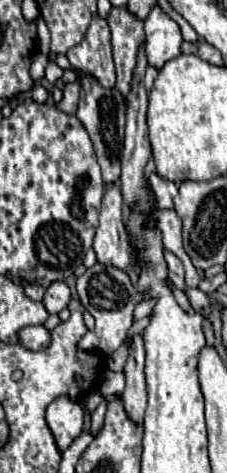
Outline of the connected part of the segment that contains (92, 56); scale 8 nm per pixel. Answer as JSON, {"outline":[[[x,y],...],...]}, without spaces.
{"outline":[[[95,16],[91,26],[81,44],[73,46],[67,52],[69,62],[99,80],[101,86],[113,88],[115,86],[115,64],[111,54],[111,30],[107,20]]]}

